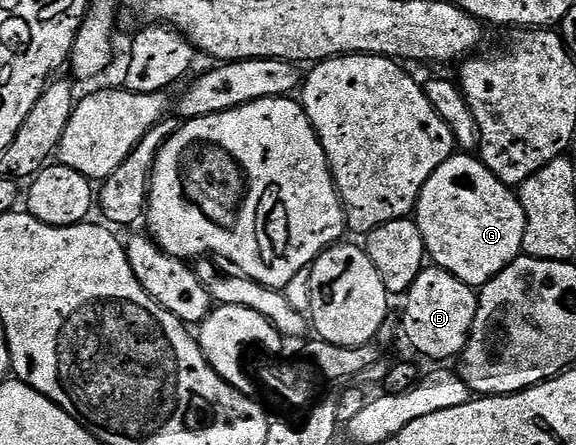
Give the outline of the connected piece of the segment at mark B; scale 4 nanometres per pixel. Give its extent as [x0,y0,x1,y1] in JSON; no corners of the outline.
[401,267,479,363]

